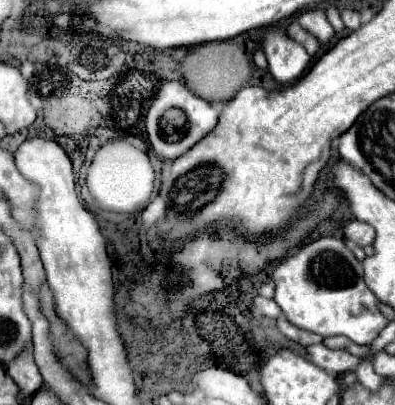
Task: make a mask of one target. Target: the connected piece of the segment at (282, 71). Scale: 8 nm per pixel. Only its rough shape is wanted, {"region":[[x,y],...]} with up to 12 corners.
{"region":[[278,25],[262,31],[260,47],[282,85],[298,81],[312,59]]}

